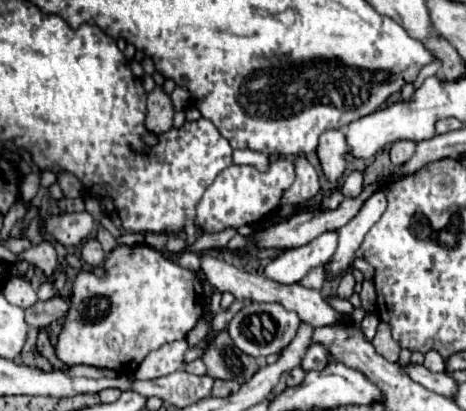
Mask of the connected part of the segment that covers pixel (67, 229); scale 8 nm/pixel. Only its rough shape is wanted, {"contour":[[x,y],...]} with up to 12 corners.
{"contour":[[63,213],[47,231],[63,245],[81,245],[93,231],[87,213]]}

